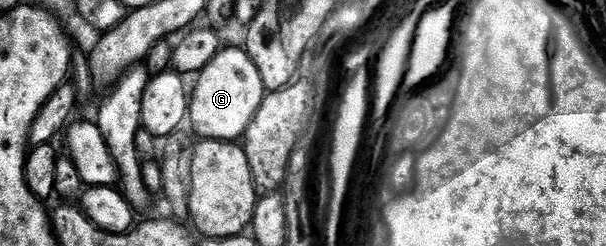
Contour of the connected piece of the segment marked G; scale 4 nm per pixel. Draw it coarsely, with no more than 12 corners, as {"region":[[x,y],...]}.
{"region":[[223,48],[197,74],[189,126],[200,139],[244,137],[265,75]]}

